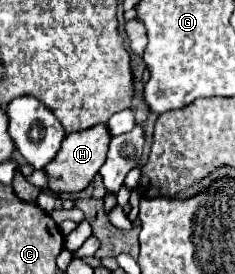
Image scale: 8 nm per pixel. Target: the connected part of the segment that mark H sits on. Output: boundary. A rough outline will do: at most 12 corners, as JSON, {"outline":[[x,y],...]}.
{"outline":[[104,123],[70,133],[46,173],[48,189],[82,191],[104,165]]}

